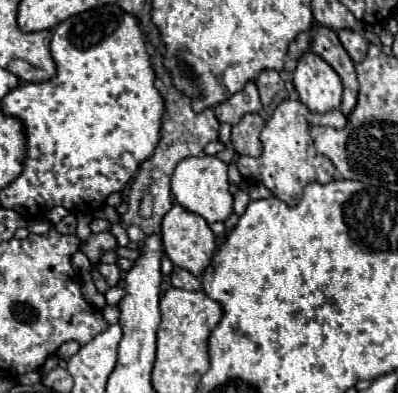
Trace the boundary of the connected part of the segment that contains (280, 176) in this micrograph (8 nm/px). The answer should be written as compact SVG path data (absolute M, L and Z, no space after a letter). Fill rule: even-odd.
M283 100L273 116L269 118L269 122L265 124L265 128L261 130L261 144L263 144L263 154L257 158L257 168L255 168L255 180L259 184L263 184L265 188L271 190L271 194L279 200L283 200L285 204L289 206L295 206L299 200L301 200L301 192L303 188L309 184L309 182L319 182L319 184L329 184L333 180L333 174L335 174L335 166L333 162L327 158L327 156L321 156L315 148L313 148L313 140L309 136L309 128L317 124L317 126L331 126L331 128L337 128L341 130L345 124L347 124L347 118L339 112L339 110L333 110L333 112L327 112L327 114L311 114L307 110L305 104L301 104L299 100Z

